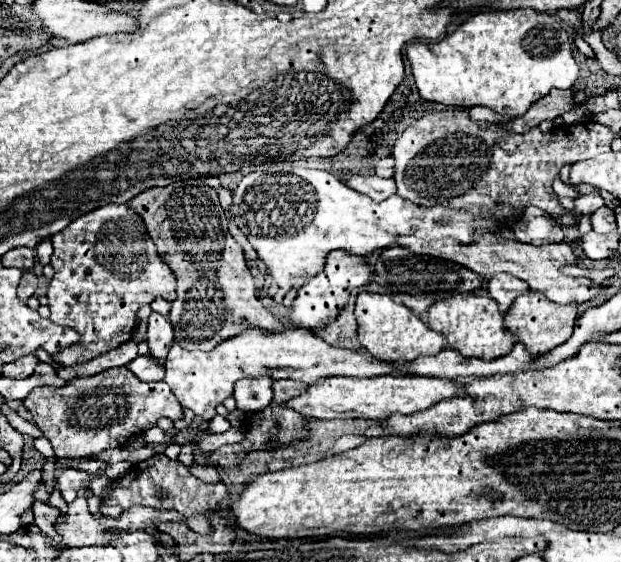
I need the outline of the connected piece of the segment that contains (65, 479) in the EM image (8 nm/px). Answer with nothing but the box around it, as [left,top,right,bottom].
[57,468,92,504]

